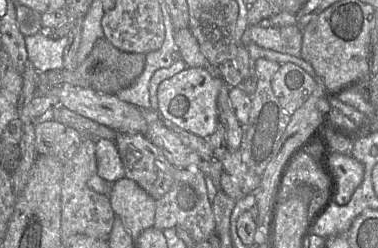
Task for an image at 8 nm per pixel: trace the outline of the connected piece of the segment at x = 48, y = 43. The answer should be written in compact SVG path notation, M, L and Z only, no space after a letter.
M43 29L35 35L25 37L29 61L37 72L64 69L64 50L69 36L51 38Z

